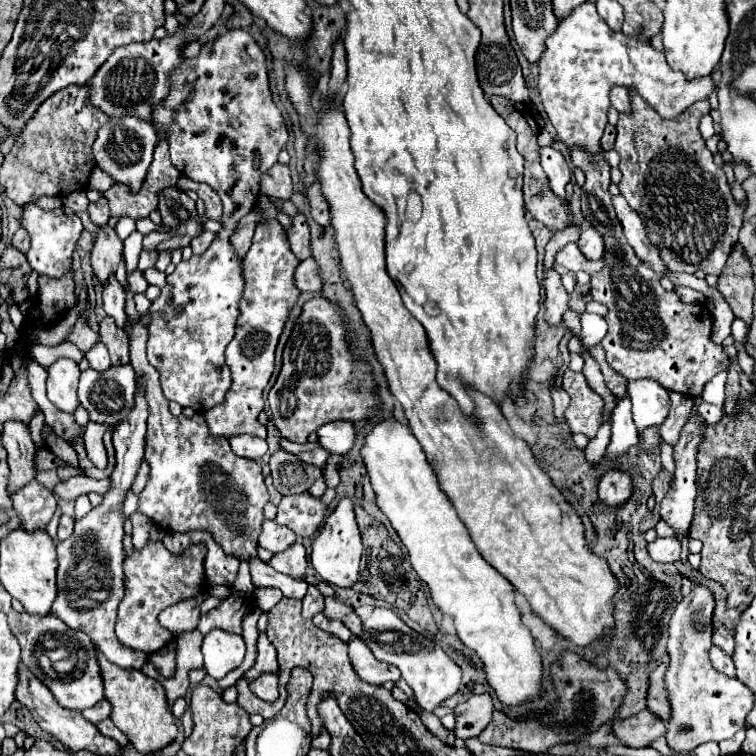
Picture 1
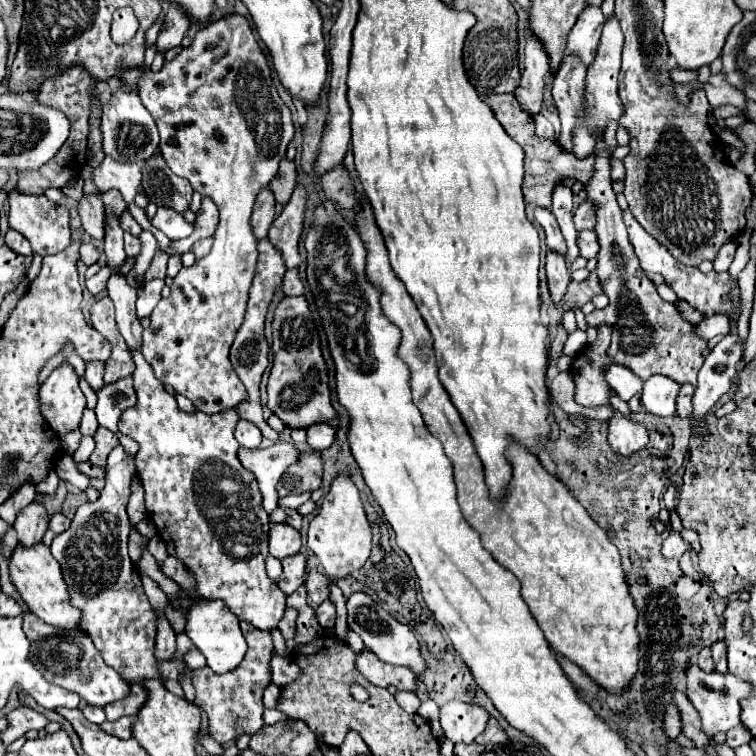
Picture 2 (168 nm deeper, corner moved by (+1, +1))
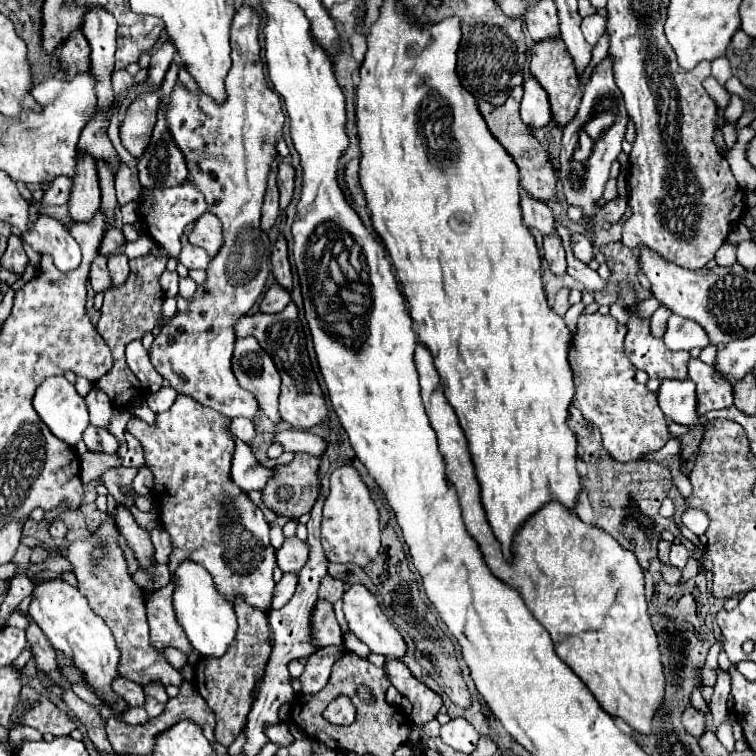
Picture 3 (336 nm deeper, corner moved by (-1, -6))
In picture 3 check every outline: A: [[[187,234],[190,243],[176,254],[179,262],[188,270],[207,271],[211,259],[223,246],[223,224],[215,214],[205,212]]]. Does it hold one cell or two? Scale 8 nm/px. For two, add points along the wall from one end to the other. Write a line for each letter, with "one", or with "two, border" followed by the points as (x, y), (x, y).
A: two, border (189, 243), (201, 247), (210, 259)

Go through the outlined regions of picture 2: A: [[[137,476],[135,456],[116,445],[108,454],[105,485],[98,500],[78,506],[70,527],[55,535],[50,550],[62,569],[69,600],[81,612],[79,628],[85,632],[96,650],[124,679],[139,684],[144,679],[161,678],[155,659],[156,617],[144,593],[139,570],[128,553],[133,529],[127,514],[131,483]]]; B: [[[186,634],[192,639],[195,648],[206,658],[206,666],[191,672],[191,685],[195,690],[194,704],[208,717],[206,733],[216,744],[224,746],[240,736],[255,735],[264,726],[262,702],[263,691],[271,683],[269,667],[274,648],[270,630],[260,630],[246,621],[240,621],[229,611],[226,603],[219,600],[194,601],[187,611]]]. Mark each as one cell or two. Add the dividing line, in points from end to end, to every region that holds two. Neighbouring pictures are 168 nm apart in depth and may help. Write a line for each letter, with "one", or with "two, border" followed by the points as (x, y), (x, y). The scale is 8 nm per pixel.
A: one
B: two, border (241, 621), (239, 629), (245, 638), (246, 649), (239, 663), (221, 674), (206, 666)

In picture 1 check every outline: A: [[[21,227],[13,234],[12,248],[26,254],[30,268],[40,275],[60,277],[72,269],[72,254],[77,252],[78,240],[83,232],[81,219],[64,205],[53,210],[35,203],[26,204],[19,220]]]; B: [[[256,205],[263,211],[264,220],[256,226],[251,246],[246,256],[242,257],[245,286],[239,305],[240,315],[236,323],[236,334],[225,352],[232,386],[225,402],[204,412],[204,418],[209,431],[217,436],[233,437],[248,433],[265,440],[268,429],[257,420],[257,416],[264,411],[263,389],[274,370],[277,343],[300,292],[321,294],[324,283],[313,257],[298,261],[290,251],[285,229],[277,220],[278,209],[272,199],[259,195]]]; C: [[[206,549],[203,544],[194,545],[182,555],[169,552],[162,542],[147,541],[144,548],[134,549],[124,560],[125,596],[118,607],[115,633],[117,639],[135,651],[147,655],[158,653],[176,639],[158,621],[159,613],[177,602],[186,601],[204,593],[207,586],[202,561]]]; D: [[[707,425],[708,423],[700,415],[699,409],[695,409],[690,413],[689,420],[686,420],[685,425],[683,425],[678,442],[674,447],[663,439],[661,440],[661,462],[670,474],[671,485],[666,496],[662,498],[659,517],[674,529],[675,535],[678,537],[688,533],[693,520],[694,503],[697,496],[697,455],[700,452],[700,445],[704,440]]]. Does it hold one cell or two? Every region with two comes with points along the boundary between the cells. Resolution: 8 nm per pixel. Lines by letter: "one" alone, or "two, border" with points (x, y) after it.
A: two, border (21, 226), (29, 239), (26, 253)
B: two, border (300, 261), (293, 272), (294, 285), (300, 291)
C: one
D: two, border (674, 447), (671, 455), (674, 460), (674, 473), (671, 479)

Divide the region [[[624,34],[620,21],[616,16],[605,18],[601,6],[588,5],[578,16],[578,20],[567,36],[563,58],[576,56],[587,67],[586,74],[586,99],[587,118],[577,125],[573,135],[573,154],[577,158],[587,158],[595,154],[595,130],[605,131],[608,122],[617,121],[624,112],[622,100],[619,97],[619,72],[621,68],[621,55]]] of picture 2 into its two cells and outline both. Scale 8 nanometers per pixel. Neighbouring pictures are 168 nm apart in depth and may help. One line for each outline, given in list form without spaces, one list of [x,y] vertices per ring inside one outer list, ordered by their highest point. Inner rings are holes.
[[[588,5],[578,16],[578,20],[567,36],[563,58],[576,56],[589,68],[596,59],[604,23],[601,6]]]
[[[616,16],[606,18],[604,23],[600,46],[596,59],[593,60],[592,66],[587,68],[586,74],[586,99],[587,99],[587,118],[577,125],[573,135],[573,154],[577,158],[587,158],[588,155],[595,154],[595,140],[593,132],[595,130],[605,131],[608,122],[617,121],[624,112],[622,100],[619,97],[619,72],[621,68],[621,55],[623,49],[624,34],[622,33],[620,21]]]

